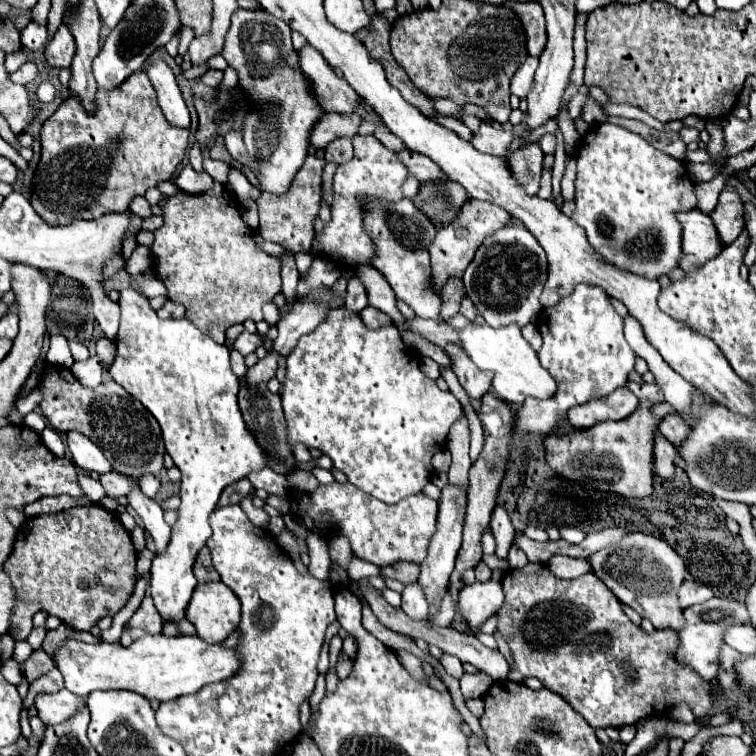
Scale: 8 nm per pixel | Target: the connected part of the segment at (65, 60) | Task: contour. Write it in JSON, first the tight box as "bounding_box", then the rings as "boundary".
{"bounding_box":[45,25,75,67],"boundary":[[[61,25],[57,29],[57,33],[51,37],[51,41],[45,47],[45,59],[51,67],[69,67],[71,59],[75,55],[75,47],[73,47],[73,37],[69,35],[69,29],[65,25]]]}

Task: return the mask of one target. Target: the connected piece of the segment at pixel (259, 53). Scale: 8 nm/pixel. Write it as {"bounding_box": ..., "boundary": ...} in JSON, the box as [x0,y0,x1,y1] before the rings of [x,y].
{"bounding_box":[223,9,325,195],"boundary":[[[239,9],[231,17],[231,27],[225,37],[223,57],[239,75],[239,87],[251,101],[251,111],[245,117],[245,145],[257,163],[261,191],[283,195],[289,181],[301,169],[313,125],[325,115],[317,97],[309,91],[305,75],[285,61],[293,51],[291,29],[285,21],[275,21],[267,11]]]}

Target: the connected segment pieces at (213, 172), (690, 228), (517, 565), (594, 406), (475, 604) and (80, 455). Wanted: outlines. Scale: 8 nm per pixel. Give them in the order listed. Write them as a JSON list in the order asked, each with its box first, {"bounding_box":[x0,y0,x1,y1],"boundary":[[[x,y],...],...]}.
[{"bounding_box":[203,157,231,185],"boundary":[[[205,157],[205,159],[203,159],[203,167],[205,167],[205,171],[213,177],[213,181],[217,181],[217,183],[221,183],[221,185],[227,183],[231,165],[227,165],[227,163],[223,163],[223,161],[213,161],[213,159]]]},{"bounding_box":[677,209,723,273],"boundary":[[[695,209],[687,213],[677,213],[677,219],[683,225],[681,269],[687,273],[693,273],[697,267],[705,265],[709,259],[721,253],[723,243],[709,215]]]},{"bounding_box":[507,545,529,569],"boundary":[[[512,545],[510,551],[508,552],[507,559],[509,561],[510,569],[522,569],[529,563],[527,556],[521,549]]]},{"bounding_box":[567,387,639,429],"boundary":[[[619,387],[611,395],[569,409],[567,417],[575,429],[587,429],[601,421],[619,421],[629,417],[637,409],[637,401],[639,399],[627,387]]]},{"bounding_box":[459,581,503,635],"boundary":[[[497,581],[465,585],[459,591],[459,613],[461,621],[467,625],[465,633],[477,635],[481,625],[493,617],[503,603],[503,589]]]},{"bounding_box":[67,431,111,473],"boundary":[[[69,431],[67,443],[69,443],[69,451],[73,455],[73,463],[77,467],[81,467],[83,471],[87,471],[87,473],[111,471],[111,465],[105,459],[105,455],[101,453],[101,449],[95,443],[91,443],[85,435],[81,435],[77,431]]]}]

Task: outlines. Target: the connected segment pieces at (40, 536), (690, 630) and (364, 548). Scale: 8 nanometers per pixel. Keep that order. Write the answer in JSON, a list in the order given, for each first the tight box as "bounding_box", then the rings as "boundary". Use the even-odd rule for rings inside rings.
[{"bounding_box":[3,503,137,641],"boundary":[[[95,503],[87,507],[73,507],[57,515],[29,517],[17,529],[13,553],[5,561],[5,569],[3,569],[15,587],[15,607],[9,619],[11,623],[9,635],[15,641],[25,641],[25,633],[33,629],[31,617],[37,611],[55,615],[73,629],[91,631],[91,627],[95,627],[101,617],[113,617],[119,609],[125,607],[125,603],[133,595],[135,581],[137,581],[135,561],[137,561],[137,551],[133,549],[129,531],[121,525],[115,513]]]},{"bounding_box":[677,597,751,681],"boundary":[[[713,597],[707,603],[687,607],[685,611],[685,627],[679,631],[679,641],[681,647],[677,651],[677,661],[691,665],[705,681],[715,681],[717,679],[717,669],[721,661],[721,647],[723,647],[723,635],[725,631],[735,625],[735,623],[751,623],[751,617],[747,613],[745,601],[735,601],[735,599],[719,599]]]},{"bounding_box":[289,483,437,567],"boundary":[[[331,483],[331,485],[319,485],[313,493],[291,493],[289,497],[291,501],[291,511],[295,515],[299,515],[307,529],[313,533],[319,533],[323,537],[331,537],[331,535],[345,535],[351,541],[351,549],[359,559],[365,559],[377,567],[395,563],[395,561],[413,561],[413,563],[421,563],[427,555],[429,549],[429,539],[433,537],[435,531],[435,521],[437,521],[437,501],[429,499],[423,493],[417,495],[409,495],[405,497],[405,501],[399,501],[395,505],[385,505],[373,497],[369,497],[365,491],[353,487],[351,483]],[[327,511],[331,515],[331,523],[325,523],[321,519],[321,513]]]}]

